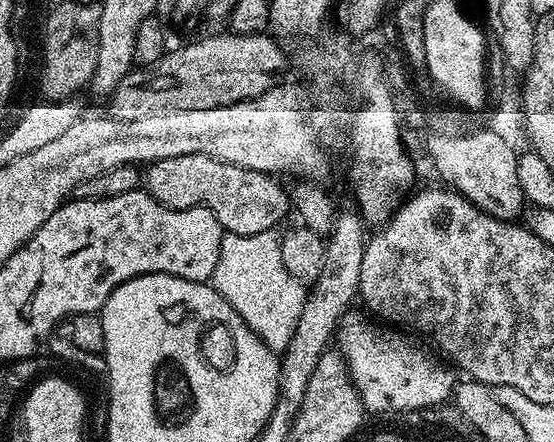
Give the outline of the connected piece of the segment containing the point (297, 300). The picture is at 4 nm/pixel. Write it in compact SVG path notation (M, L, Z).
M276 231L246 236L234 232L226 234L211 283L271 351L284 353L291 342L291 334L295 334L299 314L303 314L307 288L287 274L287 266L283 266L281 236Z

